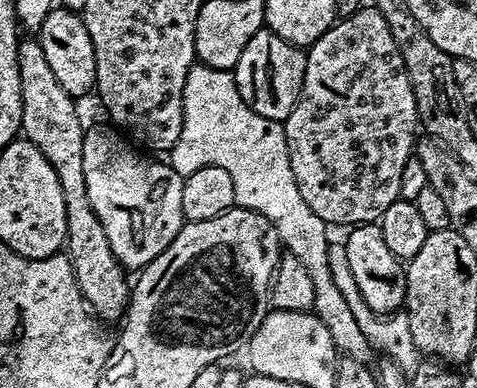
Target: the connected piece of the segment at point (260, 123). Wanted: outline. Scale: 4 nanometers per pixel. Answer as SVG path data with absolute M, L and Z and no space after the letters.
M195 65L188 73L182 98L182 114L182 132L173 151L168 155L174 170L179 175L187 177L206 166L219 166L220 169L226 169L231 174L232 185L235 186L235 200L240 201L241 206L260 213L268 222L273 223L278 231L281 246L289 254L295 255L304 265L304 269L308 269L314 286L313 314L317 315L320 321L324 321L328 333L332 333L332 341L338 346L339 352L345 357L369 364L375 358L376 351L356 325L356 320L352 317L343 294L333 283L332 273L329 272L328 267L328 237L326 237L328 224L320 217L316 217L312 209L308 209L304 197L300 197L300 189L296 185L296 177L292 173L292 165L288 157L285 126L279 120L260 117L242 100L234 80L233 70L221 71L205 65Z

